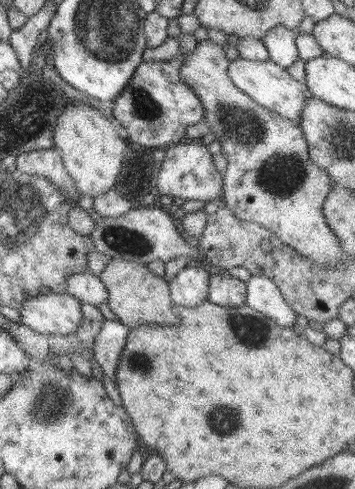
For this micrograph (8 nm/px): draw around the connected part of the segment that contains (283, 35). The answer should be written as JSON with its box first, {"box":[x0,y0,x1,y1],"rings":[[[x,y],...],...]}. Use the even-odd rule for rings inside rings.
{"box":[262,26,300,67],"rings":[[[286,26],[272,27],[262,42],[268,48],[270,59],[282,67],[290,67],[300,59],[296,44],[294,44],[296,43],[296,31]]]}

